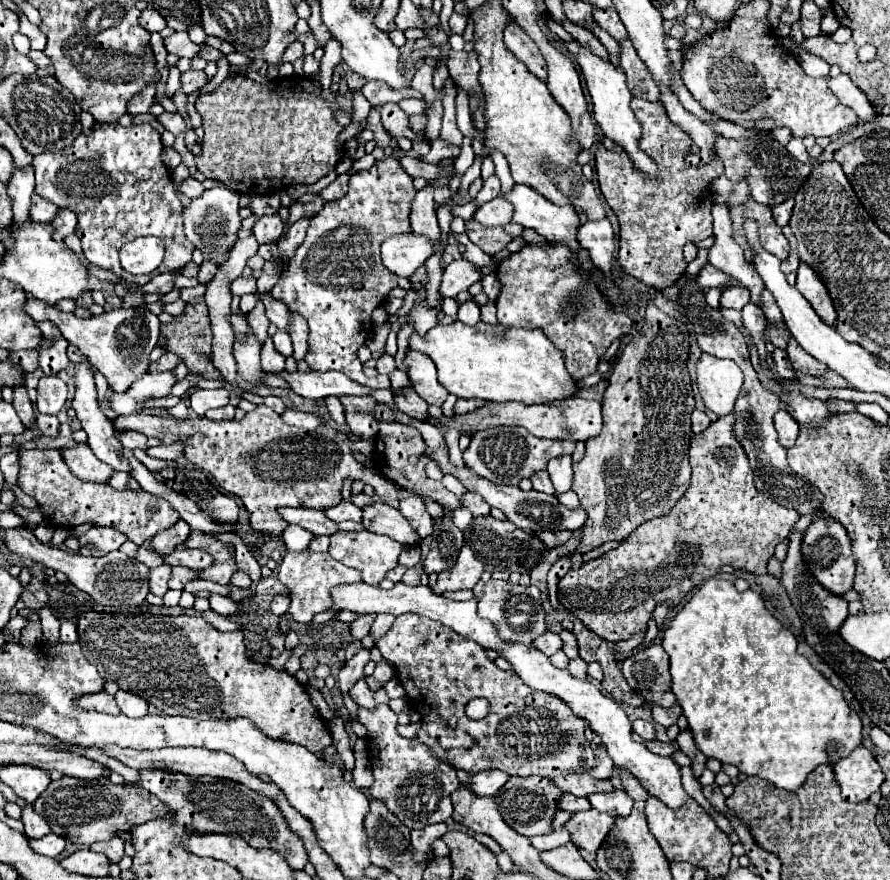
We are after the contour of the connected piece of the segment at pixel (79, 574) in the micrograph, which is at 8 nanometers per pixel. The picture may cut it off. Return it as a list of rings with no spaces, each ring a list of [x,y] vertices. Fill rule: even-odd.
[[[9,529],[1,533],[1,539],[5,545],[17,553],[23,559],[31,559],[35,563],[41,563],[45,567],[51,567],[55,571],[61,571],[69,577],[69,581],[89,593],[97,603],[101,605],[113,605],[113,607],[129,607],[129,605],[141,605],[149,593],[149,567],[137,561],[135,557],[125,555],[123,551],[113,551],[103,557],[85,557],[81,553],[73,553],[67,549],[59,549],[55,545],[43,545],[31,531],[23,529]]]

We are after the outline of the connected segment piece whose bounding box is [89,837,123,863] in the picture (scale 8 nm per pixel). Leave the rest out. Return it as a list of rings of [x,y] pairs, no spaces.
[[[111,837],[109,841],[101,841],[101,843],[93,843],[89,849],[105,853],[113,863],[117,863],[123,857],[123,841],[121,837]]]

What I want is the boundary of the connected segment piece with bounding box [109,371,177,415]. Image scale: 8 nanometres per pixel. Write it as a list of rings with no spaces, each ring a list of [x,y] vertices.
[[[165,371],[165,373],[145,373],[127,391],[123,391],[123,393],[115,393],[113,391],[111,397],[109,397],[109,405],[115,411],[115,415],[139,413],[139,411],[143,411],[147,399],[167,397],[175,383],[177,381],[175,381],[171,371]]]

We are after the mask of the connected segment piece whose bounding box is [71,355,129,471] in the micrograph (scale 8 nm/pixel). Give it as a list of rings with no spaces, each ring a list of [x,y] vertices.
[[[81,355],[81,361],[73,363],[75,365],[75,397],[73,397],[73,403],[71,407],[75,409],[77,413],[77,419],[81,421],[81,427],[87,431],[89,435],[89,447],[93,449],[93,453],[109,463],[111,467],[115,467],[115,471],[129,471],[129,463],[123,459],[121,455],[121,441],[115,437],[115,431],[113,431],[113,425],[111,421],[101,413],[99,405],[97,405],[97,391],[95,391],[95,381],[93,381],[93,369],[91,369],[91,363],[85,355]]]

